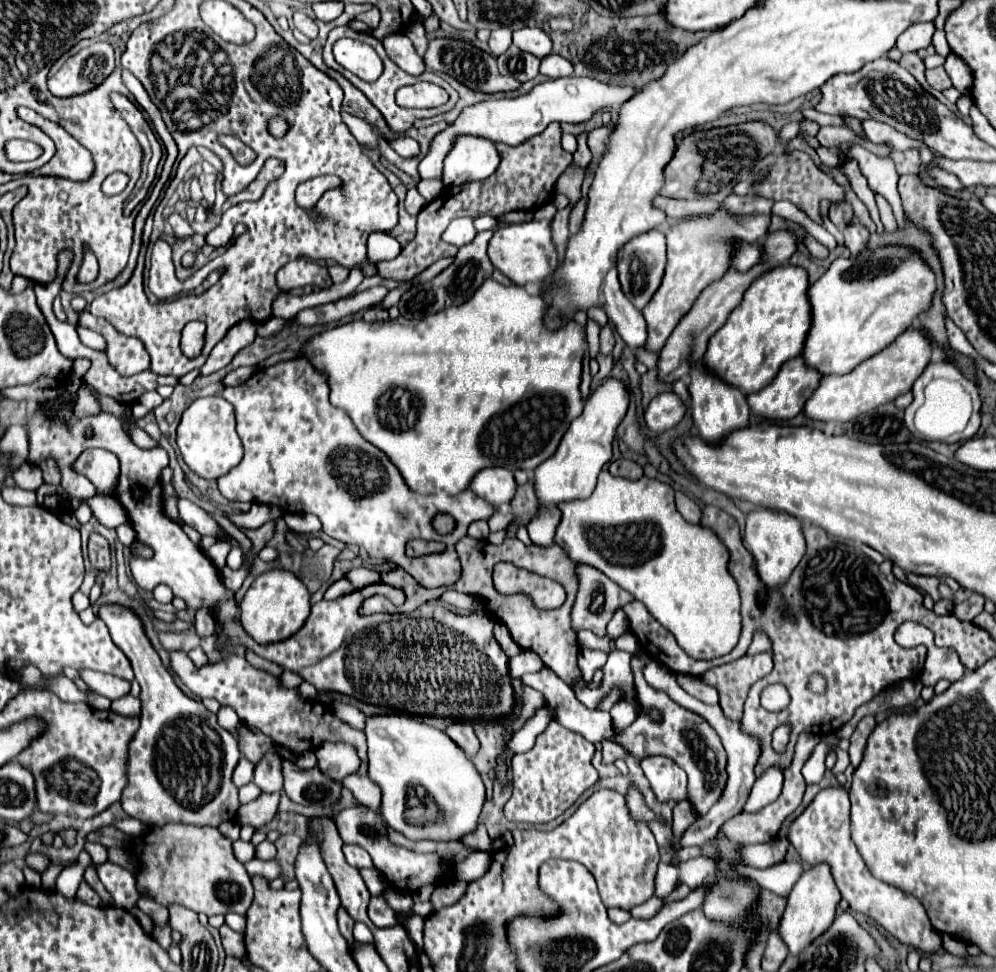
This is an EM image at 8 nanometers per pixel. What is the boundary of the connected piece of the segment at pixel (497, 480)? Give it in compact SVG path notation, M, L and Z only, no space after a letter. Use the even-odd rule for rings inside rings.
M486 468L474 476L470 482L470 490L484 498L488 504L494 504L494 508L502 508L510 504L510 500L516 494L516 480L514 474L508 468Z

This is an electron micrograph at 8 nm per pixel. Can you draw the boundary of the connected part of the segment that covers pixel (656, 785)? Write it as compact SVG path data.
M648 756L640 763L658 800L686 800L688 776L666 756Z

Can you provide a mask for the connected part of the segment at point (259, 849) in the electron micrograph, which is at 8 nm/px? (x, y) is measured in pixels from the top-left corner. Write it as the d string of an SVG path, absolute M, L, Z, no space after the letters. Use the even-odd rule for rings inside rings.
M264 840L262 844L256 846L256 858L260 858L260 860L270 860L270 858L274 858L274 856L276 856L276 848L274 848L272 842Z

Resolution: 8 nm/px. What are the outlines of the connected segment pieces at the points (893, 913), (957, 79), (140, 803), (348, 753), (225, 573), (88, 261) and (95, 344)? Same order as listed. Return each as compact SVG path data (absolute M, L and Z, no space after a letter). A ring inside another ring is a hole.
M828 786L820 790L816 798L806 806L806 810L788 826L788 840L796 848L800 858L810 866L816 864L830 866L836 888L840 890L840 896L848 900L852 910L870 916L880 926L884 926L890 936L898 938L902 944L914 950L926 954L940 950L942 936L930 924L922 904L918 904L914 896L874 878L866 862L862 860L860 852L856 850L850 838L850 800L848 800L848 790L844 786L836 786L836 788Z
M948 54L946 62L944 62L944 70L952 80L952 86L958 88L962 94L968 94L972 88L972 74L970 68L956 56L956 54Z
M110 604L100 608L100 618L110 628L114 644L132 662L136 680L142 688L142 714L140 728L128 748L128 786L122 792L122 808L128 816L138 818L152 826L164 826L168 822L182 822L192 826L218 826L224 820L234 820L238 802L238 788L232 784L232 770L238 764L240 750L236 738L218 724L218 716L212 714L200 700L189 698L174 684L172 674L162 666L160 656L148 642L138 616L122 606Z
M326 742L316 750L316 756L318 768L334 780L342 780L346 774L358 772L360 766L358 754L346 742Z
M248 560L244 562L244 568L240 568L240 570L230 570L228 566L226 568L222 568L222 578L224 578L224 584L230 588L230 590L238 590L240 586L242 586L242 582L244 582L244 578L246 578L246 574L248 574Z
M86 250L86 254L84 254L84 264L82 264L80 272L78 272L78 280L80 280L80 282L92 282L92 280L96 278L96 274L98 274L98 262L96 262L94 254Z
M76 326L76 330L78 330L78 336L82 338L82 342L86 346L96 348L96 350L104 350L104 338L98 332L94 332L90 328L84 328L84 326Z

